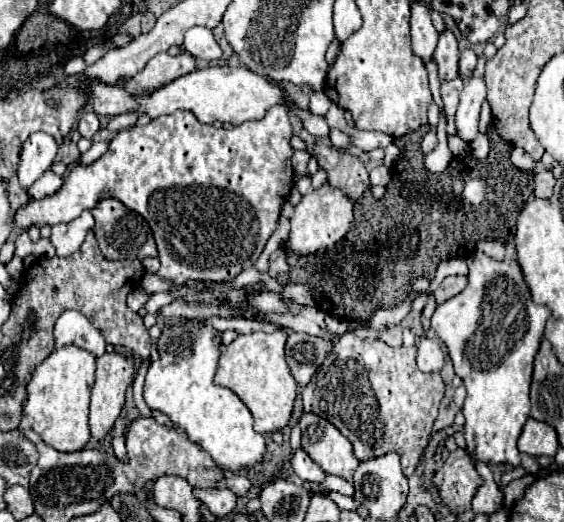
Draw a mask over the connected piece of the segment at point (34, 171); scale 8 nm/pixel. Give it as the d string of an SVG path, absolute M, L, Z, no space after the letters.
M38 131L32 133L24 147L22 147L22 155L20 155L20 167L18 167L18 181L22 185L24 191L28 191L28 187L40 179L44 175L44 171L50 169L54 157L56 157L58 145L54 143L54 137Z

